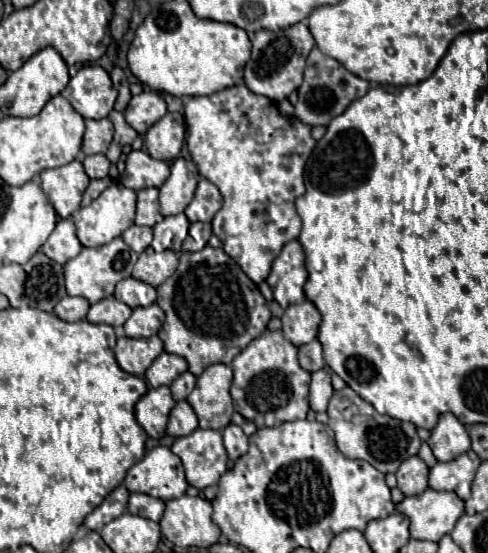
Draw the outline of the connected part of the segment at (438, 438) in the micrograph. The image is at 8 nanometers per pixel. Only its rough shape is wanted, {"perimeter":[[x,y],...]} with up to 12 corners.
{"perimeter":[[452,413],[426,443],[438,461],[470,451],[468,431]]}

